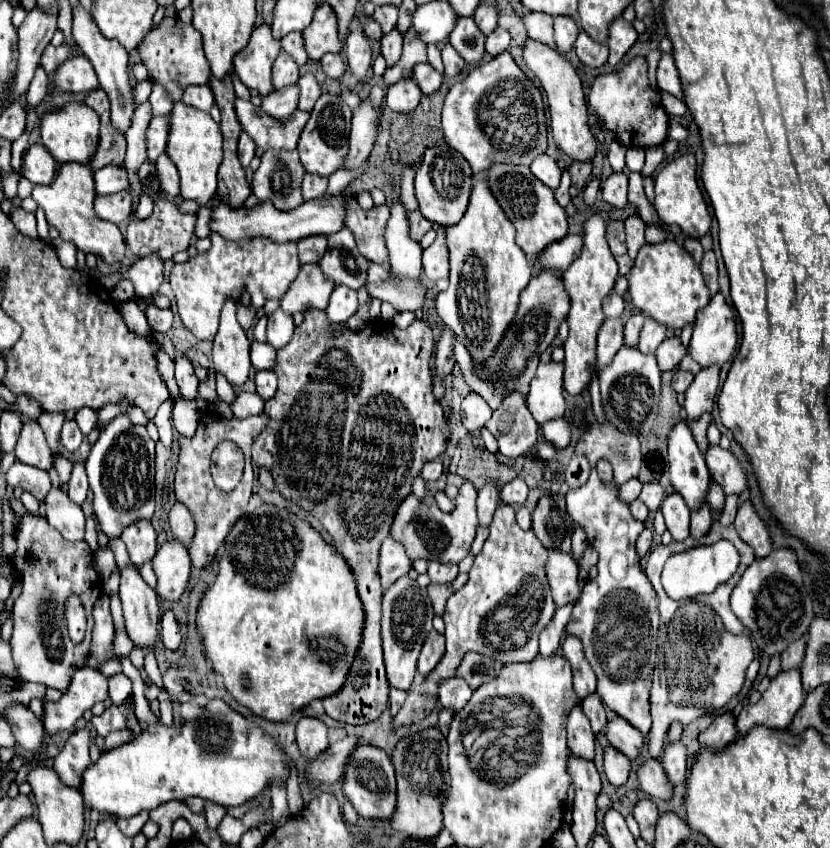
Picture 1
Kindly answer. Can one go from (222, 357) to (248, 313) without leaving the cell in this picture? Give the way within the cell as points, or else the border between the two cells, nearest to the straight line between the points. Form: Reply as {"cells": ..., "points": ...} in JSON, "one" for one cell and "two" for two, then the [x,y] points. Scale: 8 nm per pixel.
{"cells":"two","points":[[212,341],[218,331],[225,299],[237,299],[239,301],[237,319],[243,329],[249,333]]}

